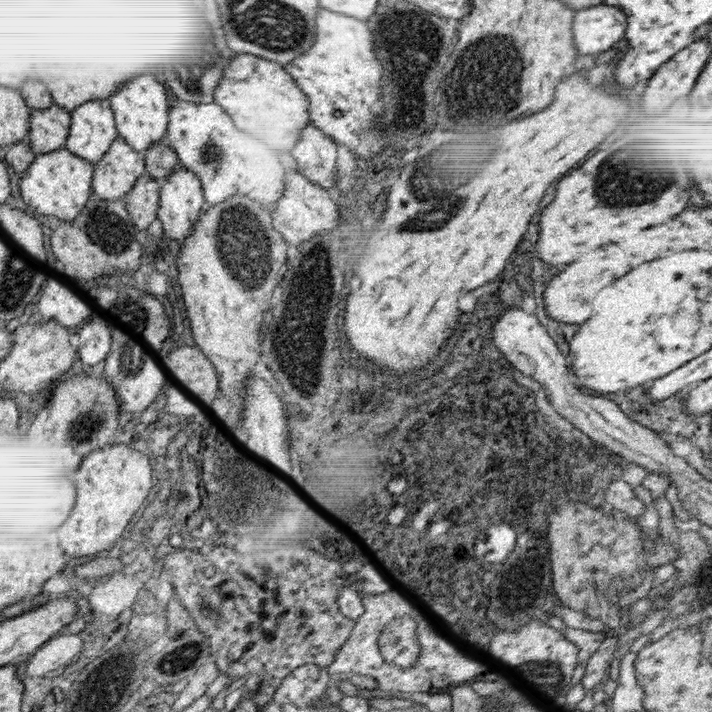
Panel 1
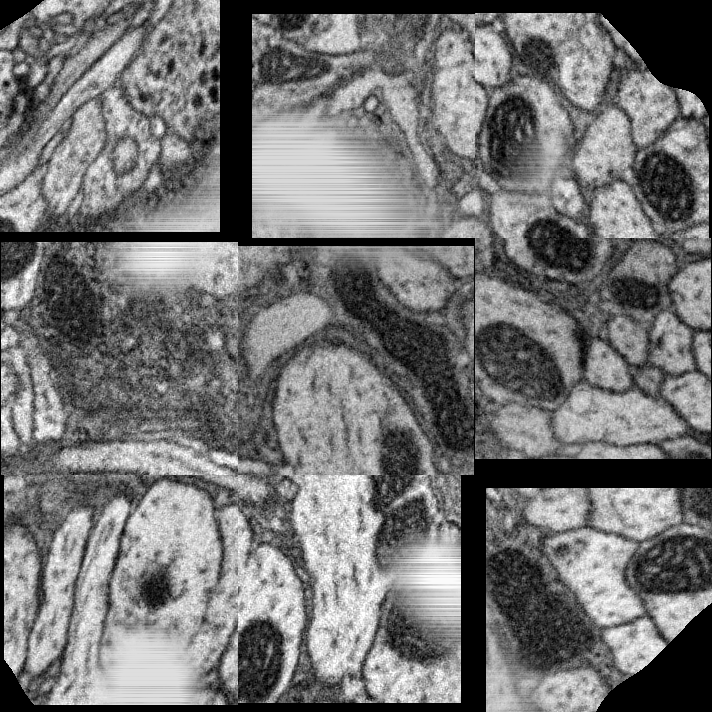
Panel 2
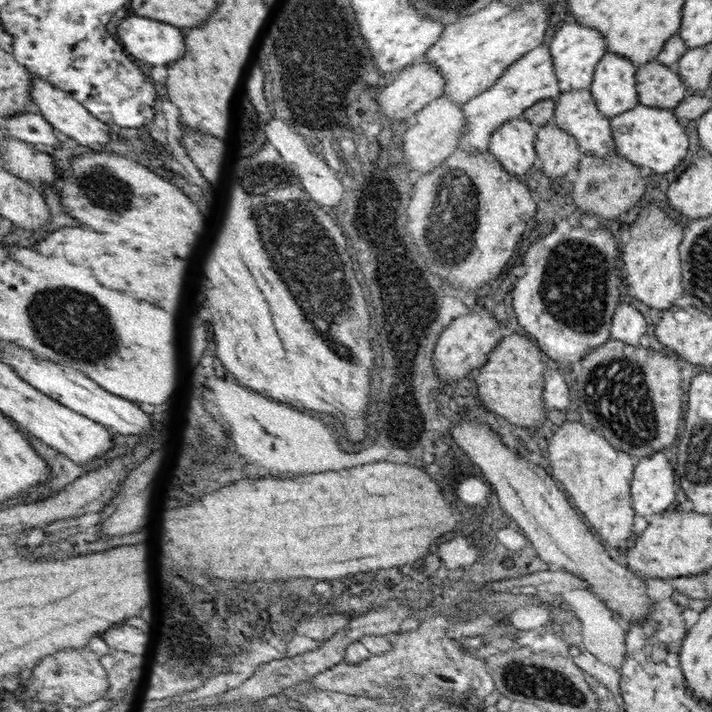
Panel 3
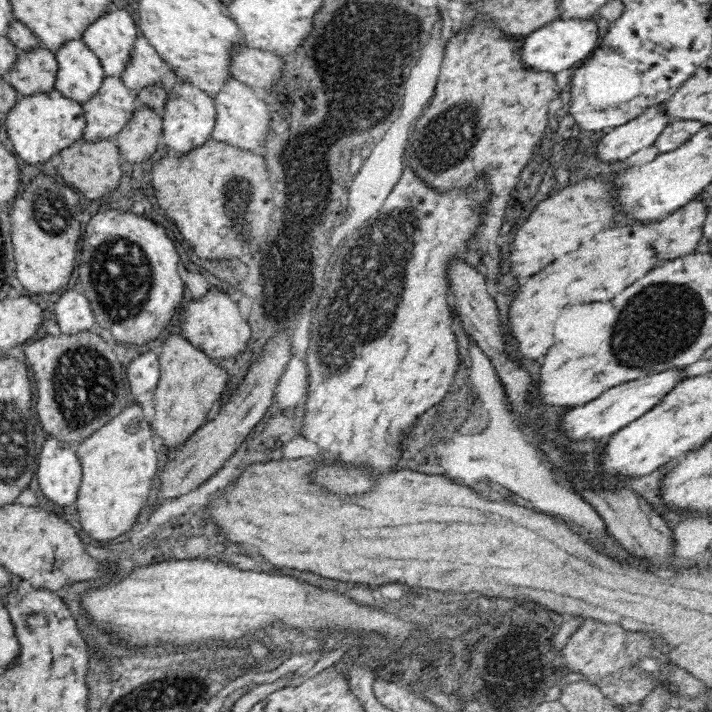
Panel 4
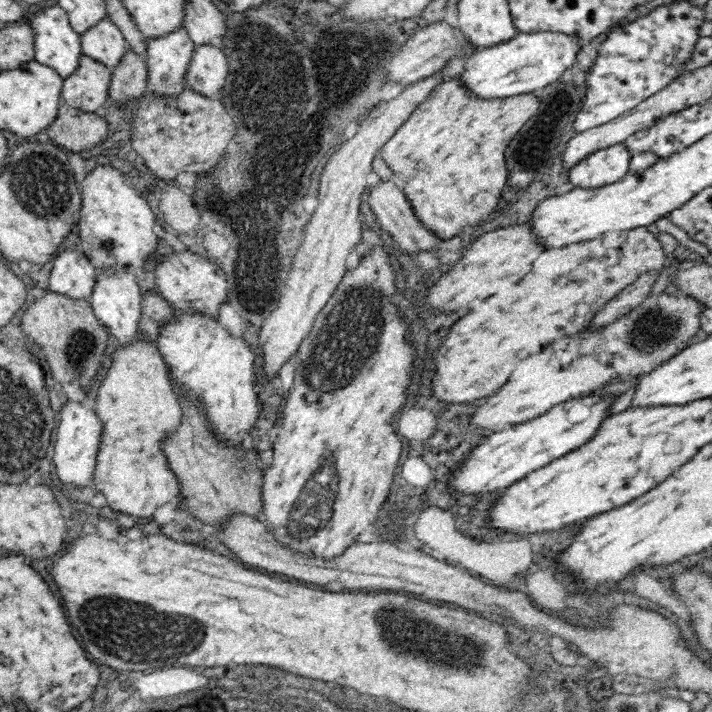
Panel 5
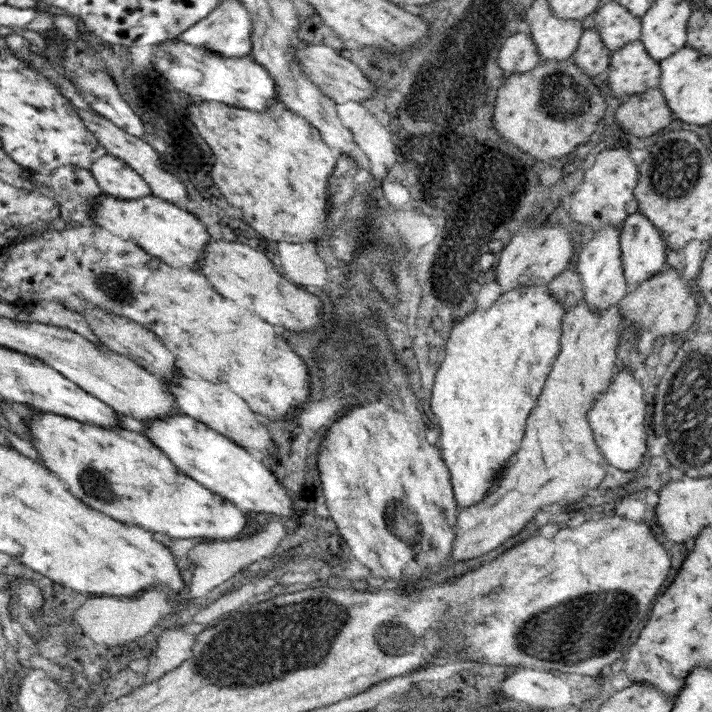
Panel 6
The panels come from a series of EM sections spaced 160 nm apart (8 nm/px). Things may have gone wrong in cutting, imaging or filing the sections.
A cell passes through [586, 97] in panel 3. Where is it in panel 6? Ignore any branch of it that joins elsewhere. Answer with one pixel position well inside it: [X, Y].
[632, 71]

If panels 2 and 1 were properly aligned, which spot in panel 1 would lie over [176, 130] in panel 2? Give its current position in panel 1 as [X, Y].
[340, 615]

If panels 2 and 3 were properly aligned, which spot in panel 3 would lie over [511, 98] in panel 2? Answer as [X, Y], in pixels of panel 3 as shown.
[651, 450]

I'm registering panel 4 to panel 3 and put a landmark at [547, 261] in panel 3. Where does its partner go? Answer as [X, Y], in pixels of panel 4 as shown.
[154, 263]

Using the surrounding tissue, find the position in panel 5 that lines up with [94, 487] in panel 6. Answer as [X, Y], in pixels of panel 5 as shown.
[617, 487]

